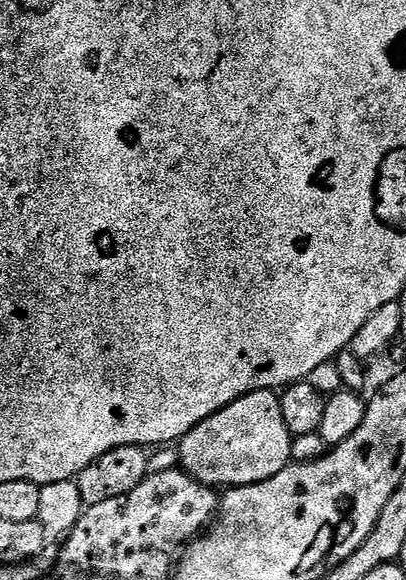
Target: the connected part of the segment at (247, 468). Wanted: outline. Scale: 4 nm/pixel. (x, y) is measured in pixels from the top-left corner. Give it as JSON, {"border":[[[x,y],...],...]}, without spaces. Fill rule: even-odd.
{"border":[[[261,393],[237,398],[222,410],[196,424],[177,443],[181,469],[196,482],[211,488],[253,487],[270,477],[272,464],[268,457],[270,448],[270,414]]]}

